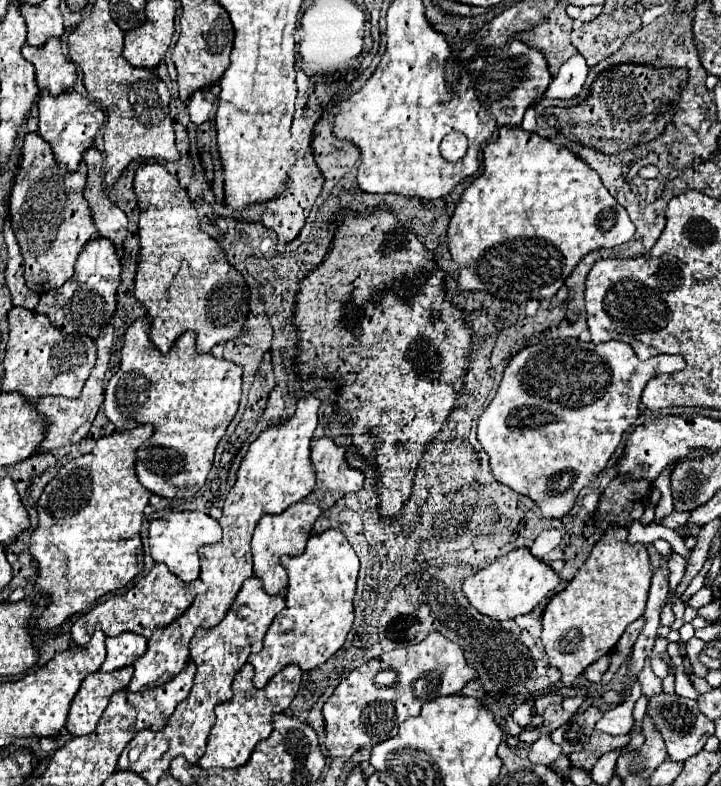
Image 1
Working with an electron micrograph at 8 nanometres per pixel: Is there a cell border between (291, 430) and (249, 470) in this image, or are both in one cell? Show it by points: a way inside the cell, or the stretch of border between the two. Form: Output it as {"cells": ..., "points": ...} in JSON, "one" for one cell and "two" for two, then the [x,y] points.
{"cells":"one","points":[[272,451]]}

